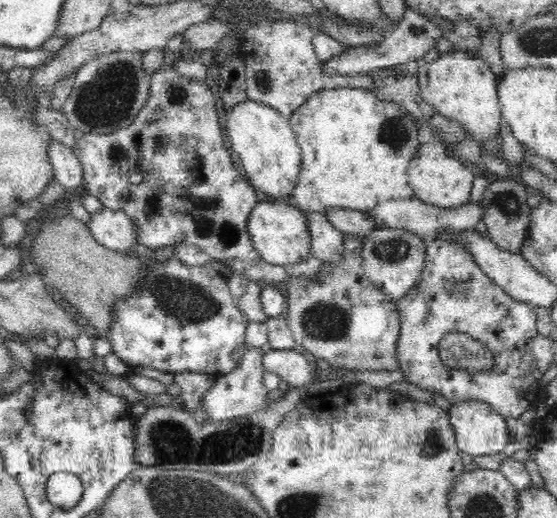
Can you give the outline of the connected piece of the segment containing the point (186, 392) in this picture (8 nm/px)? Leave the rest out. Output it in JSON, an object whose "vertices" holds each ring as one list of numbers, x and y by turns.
{"vertices":[[180,372,174,374,174,382,181,387,181,394,184,397,185,410,195,414,204,414,201,399,213,385,215,377,204,373]]}

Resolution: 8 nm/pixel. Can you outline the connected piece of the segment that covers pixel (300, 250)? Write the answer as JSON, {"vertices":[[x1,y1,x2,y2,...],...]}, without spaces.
{"vertices":[[258,202,250,214,248,228,254,247,258,249,262,259,269,264,290,266,302,263,313,256,313,240,310,237,306,213,290,203]]}

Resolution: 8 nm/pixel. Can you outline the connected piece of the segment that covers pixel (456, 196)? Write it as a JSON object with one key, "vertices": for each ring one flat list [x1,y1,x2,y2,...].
{"vertices":[[431,141,420,144,408,167,408,176,410,185,414,187,414,197,440,208,452,208,462,206,470,200,476,174,472,172,470,164,456,160,448,152,445,142]]}

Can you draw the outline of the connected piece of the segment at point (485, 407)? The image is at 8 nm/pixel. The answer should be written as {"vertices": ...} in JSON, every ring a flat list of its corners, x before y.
{"vertices":[[468,400,465,403,456,403,448,409,450,422,454,425,454,432,458,448,466,454,476,456,490,456,502,453,510,444,510,431,507,419,494,410,488,403,478,400]]}

